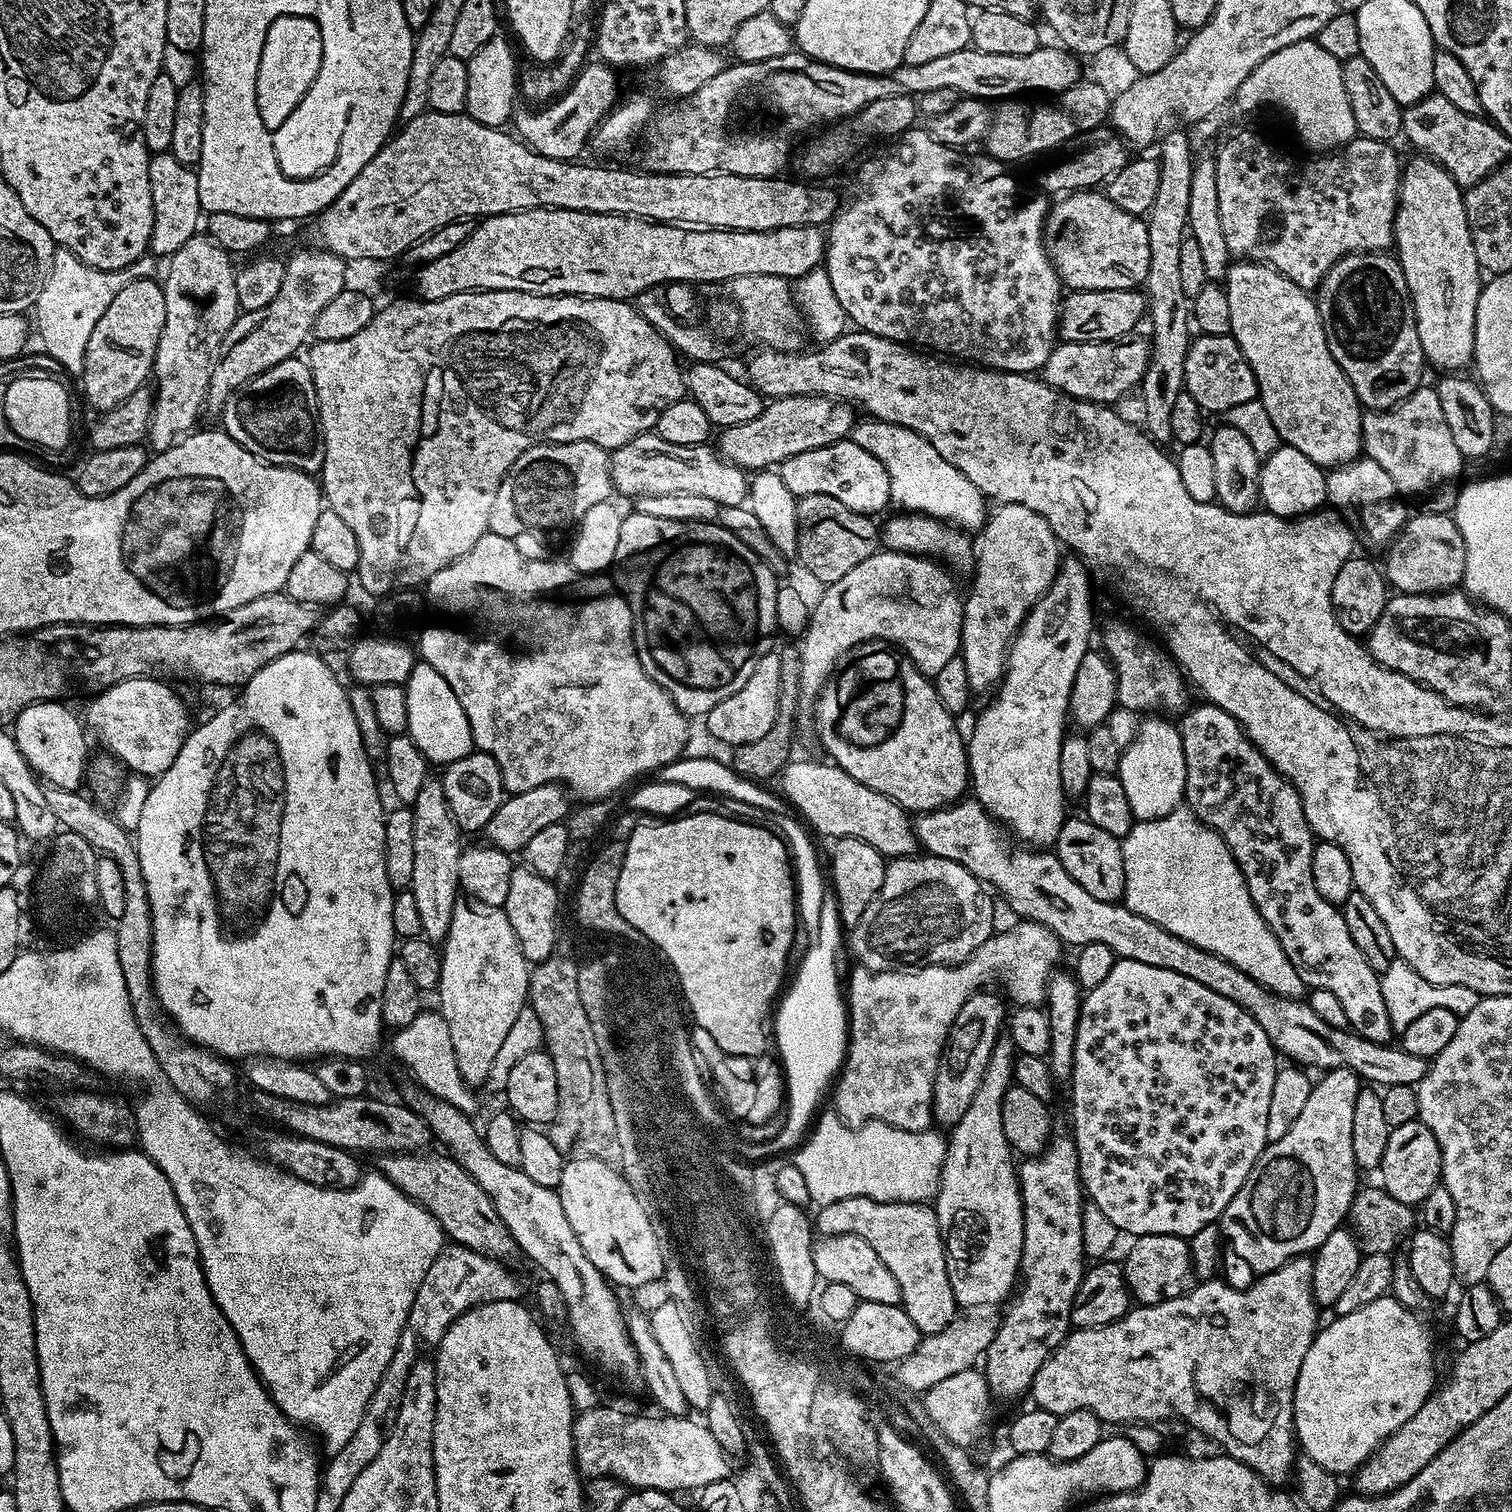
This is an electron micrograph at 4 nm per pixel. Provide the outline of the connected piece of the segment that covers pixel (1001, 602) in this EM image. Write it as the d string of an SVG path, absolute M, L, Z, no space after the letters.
M1001 504L991 509L984 522L984 527L975 533L972 542L974 557L974 573L972 589L964 596L964 617L962 618L962 638L959 655L966 662L966 674L970 674L970 686L973 693L991 693L999 685L1004 666L1008 663L1008 649L1012 640L1020 633L1020 627L1028 617L1028 611L1046 594L1046 590L1054 582L1056 571L1062 563L1062 545L1057 540L1054 530L1050 530L1050 522L1042 518L1034 510L1017 504Z

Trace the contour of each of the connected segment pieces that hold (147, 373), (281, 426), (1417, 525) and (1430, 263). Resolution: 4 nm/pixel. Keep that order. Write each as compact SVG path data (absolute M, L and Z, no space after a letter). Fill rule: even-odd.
M135 280L123 290L118 290L114 302L106 306L106 314L98 318L98 326L94 326L94 334L90 334L90 342L86 342L86 358L84 359L84 396L96 407L97 413L109 412L116 408L134 390L145 387L146 381L152 376L152 363L156 360L158 338L166 326L166 298L164 289L155 280Z
M303 359L283 360L278 366L270 366L270 370L247 380L224 403L222 415L223 431L266 464L296 468L309 474L319 473L324 465L318 398L312 372Z
M1420 510L1409 515L1392 543L1383 553L1384 579L1397 593L1426 594L1451 592L1463 585L1466 570L1466 546L1455 519L1447 512ZM1396 587L1396 588L1395 588Z
M1412 154L1402 164L1394 252L1406 274L1425 361L1444 374L1467 369L1474 354L1474 314L1482 269L1474 254L1470 222L1466 222L1464 192L1442 165L1423 154Z

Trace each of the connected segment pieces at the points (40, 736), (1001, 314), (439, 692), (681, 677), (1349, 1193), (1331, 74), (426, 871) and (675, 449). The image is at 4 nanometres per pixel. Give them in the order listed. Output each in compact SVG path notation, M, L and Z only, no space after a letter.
M42 700L26 706L14 722L14 735L18 750L22 750L22 758L26 758L32 771L44 784L52 784L56 788L74 792L86 780L90 763L89 737L81 717L77 713L75 716L64 704L67 703Z
M931 138L908 139L897 139L885 147L889 147L885 152L880 152L869 160L859 161L861 164L856 172L856 189L849 200L845 199L841 203L836 215L827 225L823 267L828 270L830 286L834 286L838 302L842 302L845 317L851 323L853 320L856 323L853 325L861 332L869 332L899 344L915 346L920 350L931 350L960 362L971 362L982 368L994 368L997 372L1039 373L1046 358L1050 358L1053 348L1058 343L1062 299L1060 275L1056 273L1052 259L1048 257L1048 249L1044 246L1044 222L1048 219L1049 201L1043 195L1035 196L1030 189L1023 188L1004 169L1007 167L1001 161L983 158L984 160L967 168L960 161L961 153L955 148L948 148L942 142Z
M418 662L410 674L404 689L406 694L406 718L408 719L407 736L414 746L422 750L429 765L447 766L458 762L458 758L466 758L474 750L470 722L466 722L466 710L458 702L454 690L450 690L446 678L434 670L434 666Z
M635 510L629 512L624 516L618 537L614 573L619 591L632 605L632 637L638 662L642 662L642 670L662 686L685 716L707 717L718 702L726 702L726 698L738 694L750 674L754 674L758 662L773 651L772 639L778 636L774 614L777 573L770 571L768 564L759 560L750 546L742 546L742 542L719 523L670 522Z
M1334 1068L1321 1076L1324 1077L1313 1083L1310 1098L1294 1126L1290 1126L1282 1138L1264 1147L1258 1162L1254 1162L1254 1170L1250 1170L1246 1182L1242 1182L1242 1190L1230 1198L1230 1206L1226 1206L1218 1221L1227 1247L1229 1244L1240 1255L1241 1262L1249 1264L1256 1274L1272 1272L1295 1256L1306 1256L1319 1250L1326 1238L1345 1223L1358 1191L1352 1134L1354 1101L1358 1099L1362 1081L1348 1068Z
M1315 39L1299 40L1258 62L1250 78L1238 86L1234 105L1240 112L1269 112L1272 116L1281 116L1296 131L1297 138L1306 147L1313 148L1313 153L1328 154L1339 150L1357 135L1354 114L1350 114L1350 98L1346 98L1346 86L1342 86L1341 63L1338 58L1326 54Z
M430 778L422 786L418 798L410 805L414 814L414 878L410 890L414 894L414 902L418 905L418 915L422 917L422 933L433 942L443 942L450 930L450 918L454 918L454 906L461 895L458 882L458 858L462 851L462 833L450 814L450 806L446 802L446 790L443 779Z
M655 431L643 432L630 442L611 449L610 478L613 489L624 496L661 496L662 494L699 494L714 498L726 508L741 507L748 498L749 473L720 455L708 444L674 446L657 436Z

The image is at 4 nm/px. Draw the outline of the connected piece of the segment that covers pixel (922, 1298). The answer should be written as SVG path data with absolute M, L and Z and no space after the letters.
M842 1198L838 1202L830 1202L819 1209L814 1216L814 1228L820 1236L837 1236L838 1234L858 1234L870 1242L870 1247L882 1262L890 1269L890 1274L898 1278L900 1304L905 1314L918 1326L924 1336L938 1334L958 1315L958 1305L954 1298L954 1290L950 1290L950 1278L946 1274L946 1254L942 1234L938 1226L935 1207L927 1203L911 1204L910 1202L874 1202L874 1198Z

